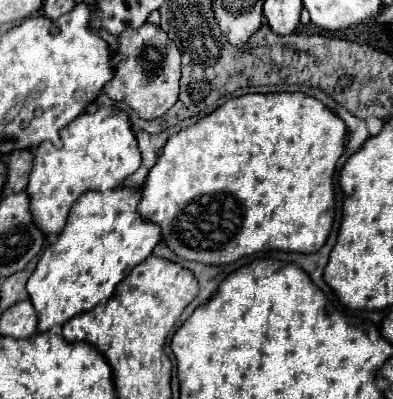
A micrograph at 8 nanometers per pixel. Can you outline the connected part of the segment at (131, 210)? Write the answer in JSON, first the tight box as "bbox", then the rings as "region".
{"bbox":[26,188,162,332],"region":[[[118,188],[108,194],[88,190],[74,202],[56,244],[46,248],[26,284],[38,312],[40,332],[46,332],[54,324],[64,324],[72,316],[106,302],[116,284],[152,254],[162,238],[162,228],[140,216],[138,202],[140,190],[136,188]]]}

